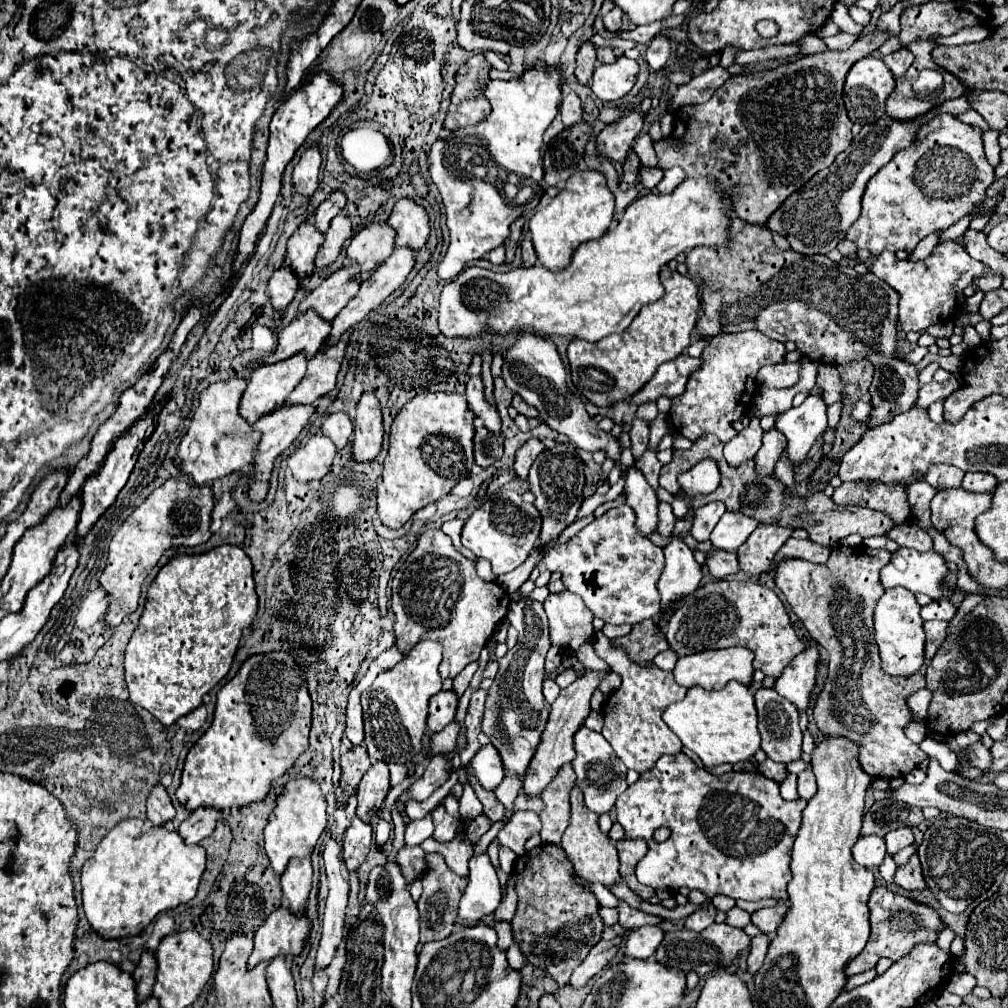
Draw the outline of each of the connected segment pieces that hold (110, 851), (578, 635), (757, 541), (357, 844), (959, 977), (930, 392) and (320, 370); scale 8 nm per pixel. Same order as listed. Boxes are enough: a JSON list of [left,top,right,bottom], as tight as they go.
[[81,819,205,939],[543,591,593,651],[737,525,793,575],[343,817,373,871],[945,973,975,997],[917,377,962,409],[285,339,349,405]]

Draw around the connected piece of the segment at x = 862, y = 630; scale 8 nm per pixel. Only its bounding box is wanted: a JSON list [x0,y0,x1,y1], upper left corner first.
[775,545,927,779]

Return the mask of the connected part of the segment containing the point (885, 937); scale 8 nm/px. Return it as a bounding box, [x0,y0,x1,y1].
[845,887,945,977]

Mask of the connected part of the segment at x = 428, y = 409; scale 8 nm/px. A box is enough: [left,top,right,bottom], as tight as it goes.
[377,393,473,529]

